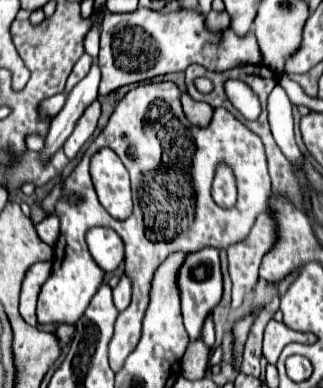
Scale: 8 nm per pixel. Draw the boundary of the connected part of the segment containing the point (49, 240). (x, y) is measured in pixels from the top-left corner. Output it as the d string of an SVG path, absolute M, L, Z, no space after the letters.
M49 217L49 221L45 219L41 225L35 225L35 229L37 229L37 233L39 233L39 237L47 243L47 245L55 245L55 241L57 241L57 237L59 237L59 219L57 217Z

